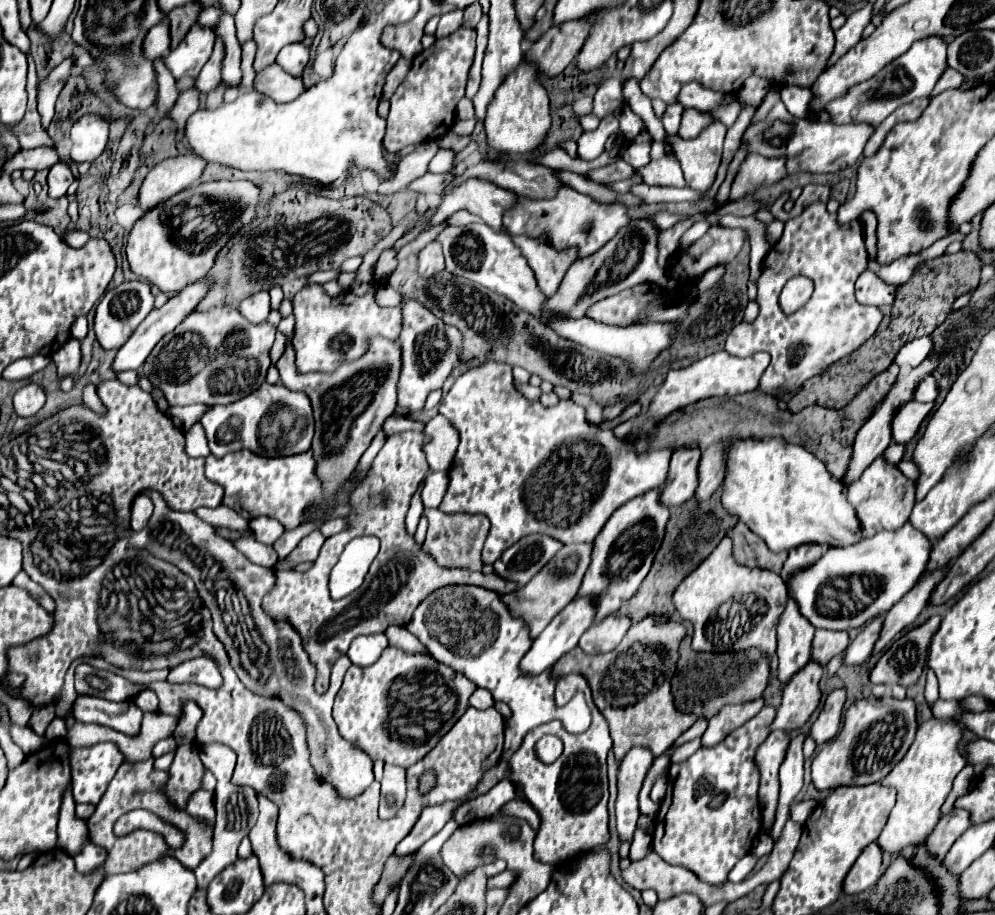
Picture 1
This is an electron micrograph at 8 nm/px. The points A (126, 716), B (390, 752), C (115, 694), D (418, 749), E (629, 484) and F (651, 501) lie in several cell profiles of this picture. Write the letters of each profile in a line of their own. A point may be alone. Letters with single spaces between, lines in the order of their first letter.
A
B D
C
E
F

